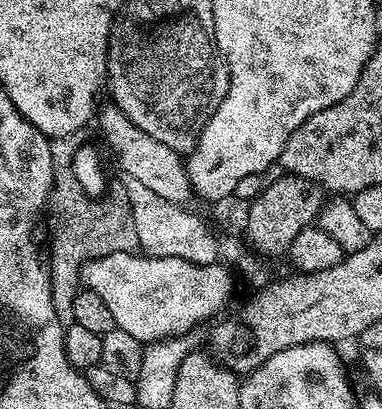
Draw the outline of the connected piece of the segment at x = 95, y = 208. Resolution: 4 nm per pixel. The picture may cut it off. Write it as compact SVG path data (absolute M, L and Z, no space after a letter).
M71 134L63 138L54 138L50 144L50 155L53 156L55 180L53 198L54 201L57 200L59 212L62 218L65 219L56 230L51 244L51 262L49 258L49 273L51 276L50 295L53 299L54 314L64 326L70 325L74 321L72 316L73 301L76 300L76 296L81 289L84 263L100 258L101 256L111 255L117 251L136 253L139 248L133 209L131 208L128 195L121 188L115 188L115 190L113 188L105 195L93 201L90 195L84 193L80 181L77 180L76 173L73 172L72 168L72 160L75 158L75 154L82 144L83 140L79 134Z

